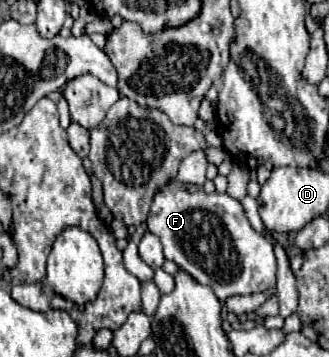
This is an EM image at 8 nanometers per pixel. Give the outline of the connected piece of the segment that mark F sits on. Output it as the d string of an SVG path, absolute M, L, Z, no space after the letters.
M171 178L155 192L147 226L161 238L165 258L175 262L199 284L211 286L221 302L229 296L245 296L275 288L277 260L273 244L251 228L241 202L227 192L191 192L183 182Z

